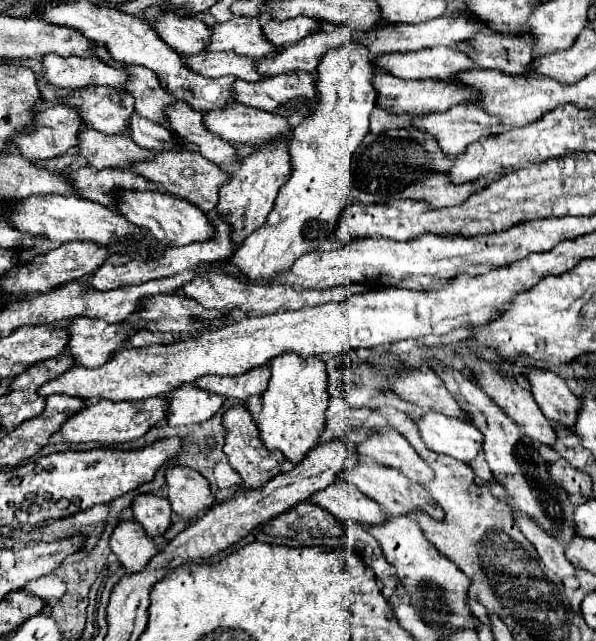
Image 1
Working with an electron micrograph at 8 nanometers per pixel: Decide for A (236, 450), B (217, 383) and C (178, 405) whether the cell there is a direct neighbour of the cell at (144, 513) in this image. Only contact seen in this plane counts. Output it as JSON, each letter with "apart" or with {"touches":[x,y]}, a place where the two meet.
{"A":"apart","B":"apart","C":"apart"}

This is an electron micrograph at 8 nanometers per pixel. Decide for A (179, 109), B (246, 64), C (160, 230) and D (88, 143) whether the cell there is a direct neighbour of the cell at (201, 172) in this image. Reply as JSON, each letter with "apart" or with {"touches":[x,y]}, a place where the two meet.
{"A":{"touches":[201,155]},"B":"apart","C":{"touches":[187,200]},"D":{"touches":[142,160]}}

